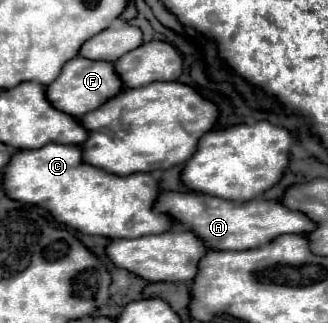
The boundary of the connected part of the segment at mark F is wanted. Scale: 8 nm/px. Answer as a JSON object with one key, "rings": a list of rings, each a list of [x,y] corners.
{"rings":[[[74,57],[62,67],[60,75],[50,85],[46,85],[46,99],[50,101],[50,105],[54,109],[58,109],[62,113],[68,113],[72,117],[80,117],[86,111],[92,111],[94,107],[100,107],[106,99],[120,93],[120,89],[122,89],[122,81],[118,79],[112,63]]]}

